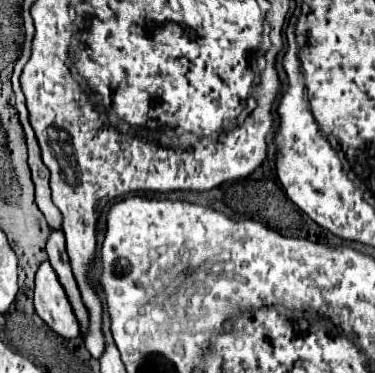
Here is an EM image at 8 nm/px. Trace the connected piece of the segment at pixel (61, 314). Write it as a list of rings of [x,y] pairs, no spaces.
[[[45,261],[35,275],[35,311],[63,339],[79,337],[79,323],[71,303],[53,271]]]

